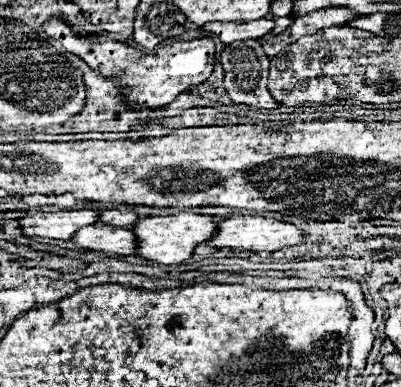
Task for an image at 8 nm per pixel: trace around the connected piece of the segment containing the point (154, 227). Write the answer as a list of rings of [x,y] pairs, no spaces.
[[[178,213],[174,217],[140,217],[130,231],[136,239],[136,255],[150,259],[160,265],[176,265],[190,259],[196,245],[204,243],[214,235],[216,221],[210,215],[194,215],[194,213]]]

